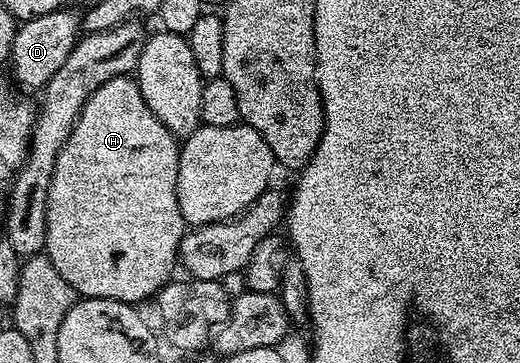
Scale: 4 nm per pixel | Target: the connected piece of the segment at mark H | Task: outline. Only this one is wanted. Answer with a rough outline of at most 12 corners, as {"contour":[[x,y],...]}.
{"contour":[[131,76],[56,156],[44,252],[81,298],[178,269],[180,145]]}

